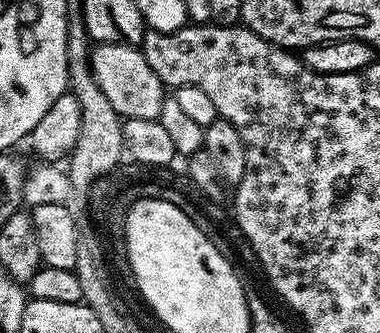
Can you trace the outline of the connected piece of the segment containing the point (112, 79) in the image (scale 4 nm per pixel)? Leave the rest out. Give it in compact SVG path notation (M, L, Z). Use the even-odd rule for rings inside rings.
M98 44L92 50L89 66L93 68L95 83L103 90L103 95L111 102L111 107L122 118L151 119L160 118L163 103L167 96L167 86L161 82L159 75L151 71L151 63L147 63L144 52L136 45Z

